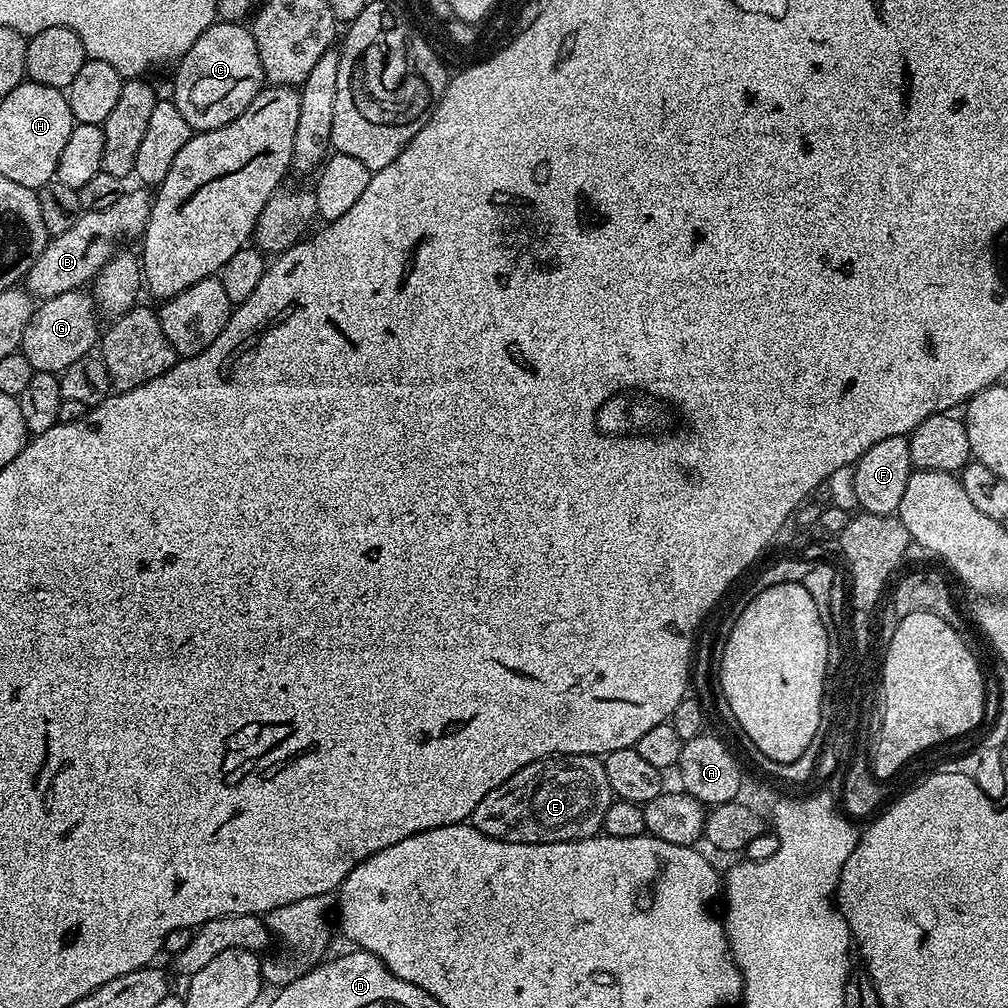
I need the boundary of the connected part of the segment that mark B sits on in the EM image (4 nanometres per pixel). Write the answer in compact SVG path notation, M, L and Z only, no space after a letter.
M135 187L125 190L122 198L118 198L118 202L114 202L114 206L109 206L107 210L81 212L66 234L58 234L49 239L22 281L29 296L43 302L58 294L83 289L89 282L95 281L97 273L111 256L116 255L123 240L143 237L154 196L147 187Z

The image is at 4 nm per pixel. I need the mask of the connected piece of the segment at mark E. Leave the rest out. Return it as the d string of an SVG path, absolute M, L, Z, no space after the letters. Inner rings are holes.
M546 756L530 762L502 786L490 790L478 806L474 806L470 823L482 834L511 844L553 844L563 840L585 840L603 829L606 810L610 810L614 797L610 781L606 779L604 762L598 756Z

